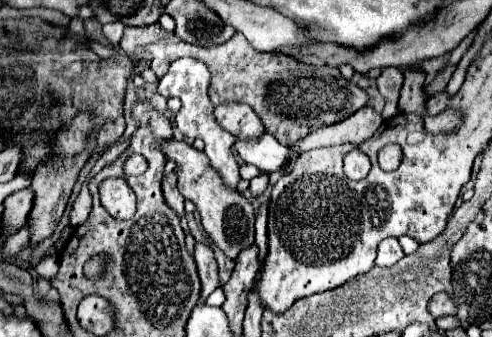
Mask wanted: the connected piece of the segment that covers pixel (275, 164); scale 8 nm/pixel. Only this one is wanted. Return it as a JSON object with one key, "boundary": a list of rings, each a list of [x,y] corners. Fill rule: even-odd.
{"boundary":[[[264,134],[258,140],[236,140],[234,150],[246,164],[252,164],[266,174],[278,172],[290,162],[290,148],[282,146],[270,134]]]}

